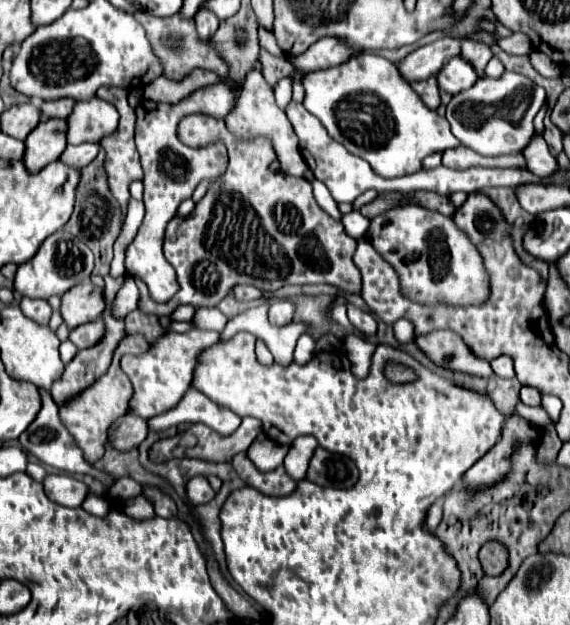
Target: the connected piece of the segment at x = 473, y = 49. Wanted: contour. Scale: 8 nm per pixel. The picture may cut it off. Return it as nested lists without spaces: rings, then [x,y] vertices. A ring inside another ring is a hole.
[[[465,40],[463,46],[461,46],[461,56],[469,62],[473,62],[473,66],[477,66],[479,74],[483,76],[485,74],[485,66],[487,62],[493,58],[493,52],[489,46],[481,44],[481,42],[475,42],[475,40]]]

